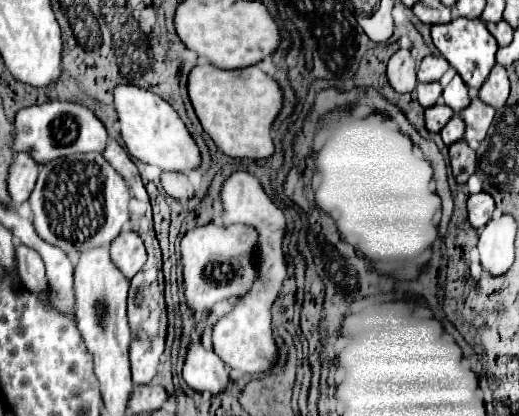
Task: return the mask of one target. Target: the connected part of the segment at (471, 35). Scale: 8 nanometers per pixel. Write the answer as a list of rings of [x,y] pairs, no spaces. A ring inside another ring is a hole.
[[[457,17],[457,19],[453,19],[451,23],[445,23],[445,25],[433,25],[431,35],[433,35],[435,47],[451,63],[451,67],[463,77],[465,85],[471,87],[471,89],[479,89],[485,83],[487,75],[491,73],[491,69],[495,65],[495,53],[499,49],[495,37],[487,31],[485,23],[479,21],[479,19]]]

